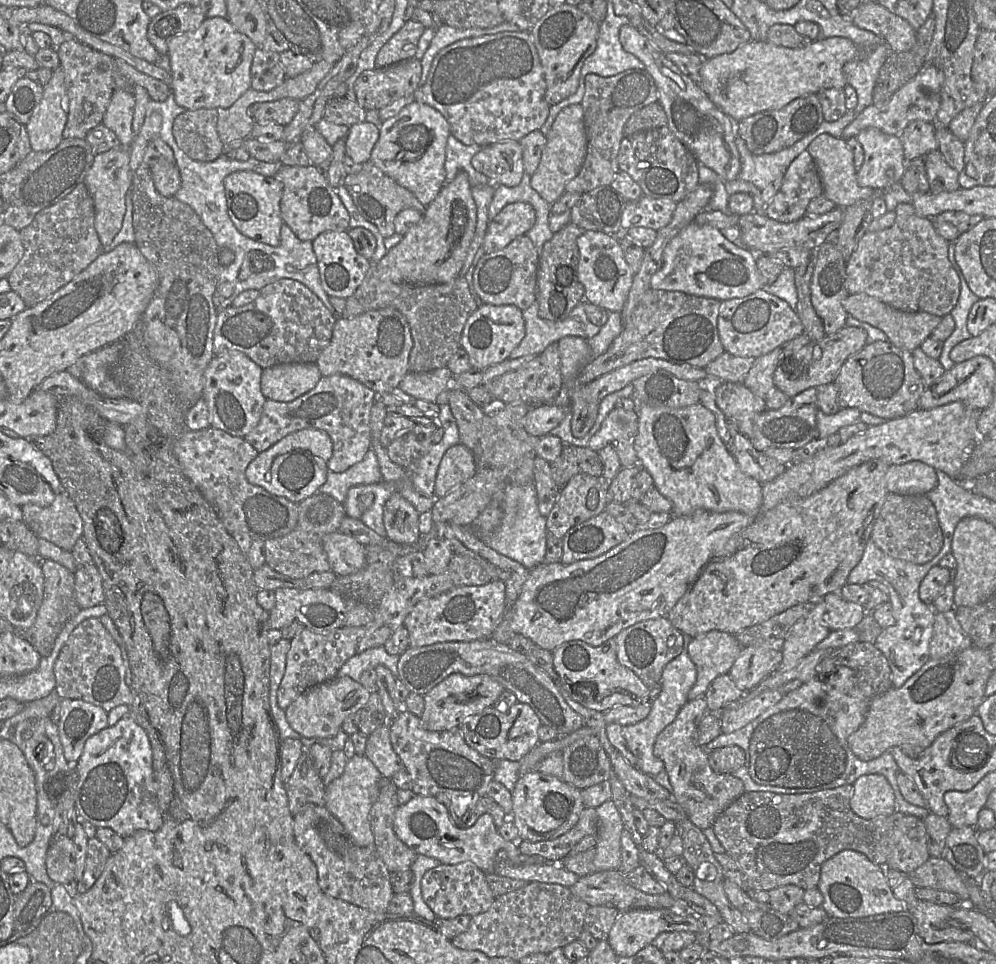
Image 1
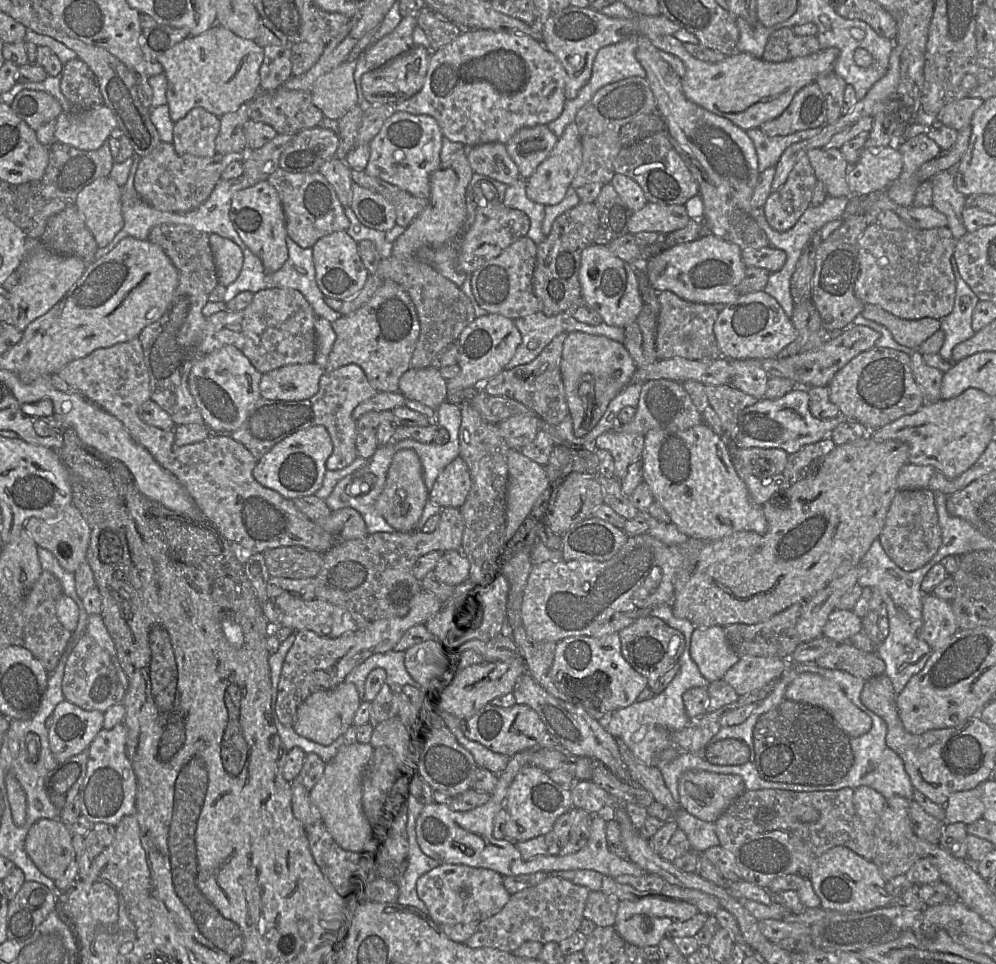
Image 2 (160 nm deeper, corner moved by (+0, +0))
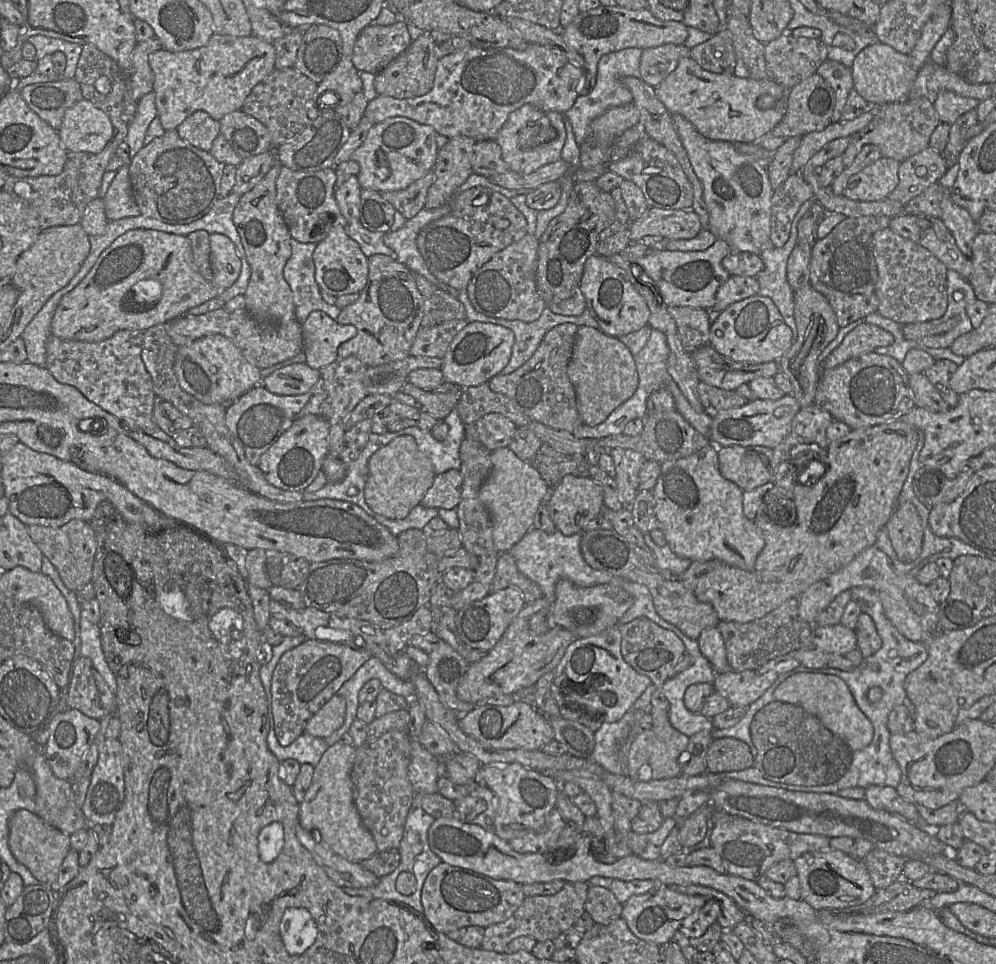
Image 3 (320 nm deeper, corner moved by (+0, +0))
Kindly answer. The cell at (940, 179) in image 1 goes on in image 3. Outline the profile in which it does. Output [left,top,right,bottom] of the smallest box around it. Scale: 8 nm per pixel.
[941,189,980,258]

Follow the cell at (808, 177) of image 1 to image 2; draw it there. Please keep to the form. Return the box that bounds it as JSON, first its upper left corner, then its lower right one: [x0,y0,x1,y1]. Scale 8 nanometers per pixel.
[762,153,817,232]

